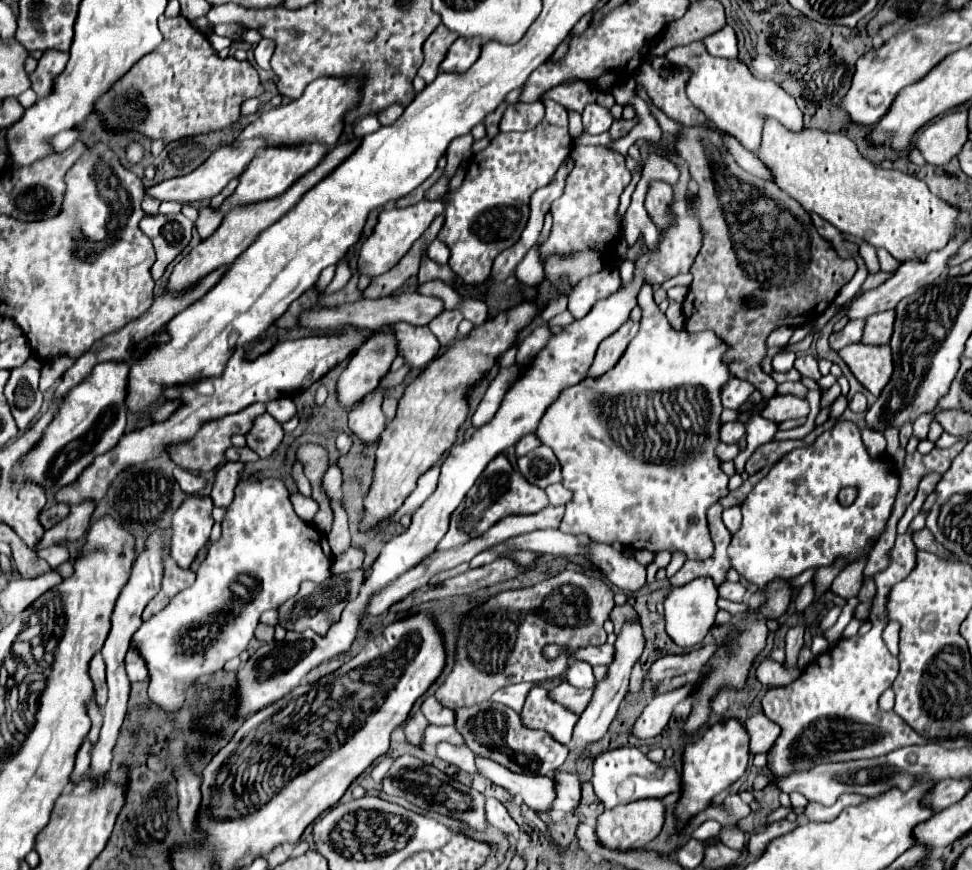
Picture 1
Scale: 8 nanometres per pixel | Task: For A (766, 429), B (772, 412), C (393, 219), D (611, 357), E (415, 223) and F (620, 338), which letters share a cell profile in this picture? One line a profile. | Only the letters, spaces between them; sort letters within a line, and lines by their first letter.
A
B
C E
D F

